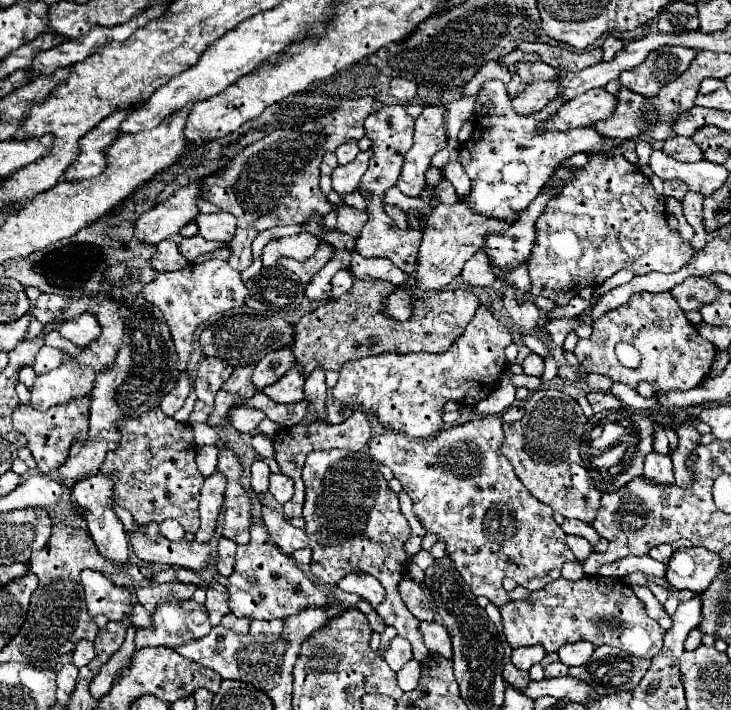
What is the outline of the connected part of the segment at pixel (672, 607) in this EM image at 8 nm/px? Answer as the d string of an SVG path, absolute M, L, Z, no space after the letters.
M670 589L670 595L668 595L668 599L666 599L666 613L672 615L682 601L688 601L688 599L692 599L692 597L694 597L692 591L686 591L686 589L682 589L682 591Z

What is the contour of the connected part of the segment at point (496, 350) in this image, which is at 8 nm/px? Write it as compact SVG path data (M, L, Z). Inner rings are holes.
M480 305L462 337L452 343L446 353L380 353L350 361L342 367L332 395L348 407L360 407L374 413L390 431L426 439L442 431L442 407L446 401L474 407L496 389L498 379L506 369L504 349L510 343L512 335L508 327L488 307Z

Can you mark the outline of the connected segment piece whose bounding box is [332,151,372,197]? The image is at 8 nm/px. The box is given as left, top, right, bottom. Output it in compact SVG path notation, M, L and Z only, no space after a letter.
M364 151L364 153L358 153L356 159L348 165L340 165L332 171L332 189L344 197L346 193L352 193L358 183L360 183L360 177L364 175L364 169L368 167L368 161L372 157L372 151Z

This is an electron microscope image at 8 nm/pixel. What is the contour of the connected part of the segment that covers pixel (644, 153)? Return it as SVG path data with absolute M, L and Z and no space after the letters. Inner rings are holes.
M636 141L636 163L640 167L640 171L646 175L646 177L652 177L652 169L648 167L648 159L650 159L650 153L652 153L652 147L650 143L644 143L644 141Z

